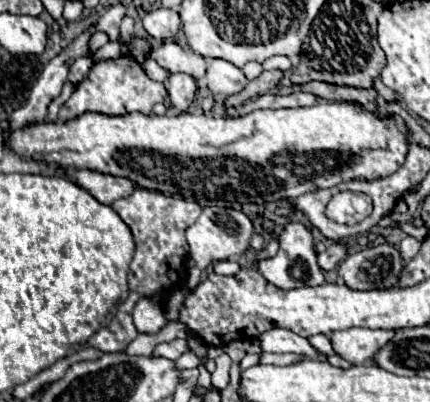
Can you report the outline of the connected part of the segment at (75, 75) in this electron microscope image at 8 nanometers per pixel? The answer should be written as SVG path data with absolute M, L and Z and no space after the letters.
M90 57L76 59L69 69L68 81L74 83L74 85L80 83L86 77L86 73L89 72L90 67L92 67L92 59Z

